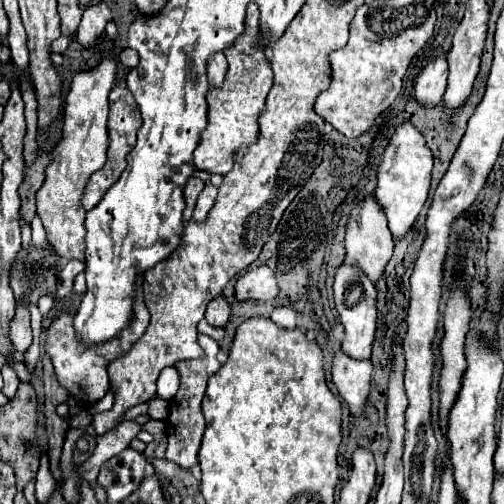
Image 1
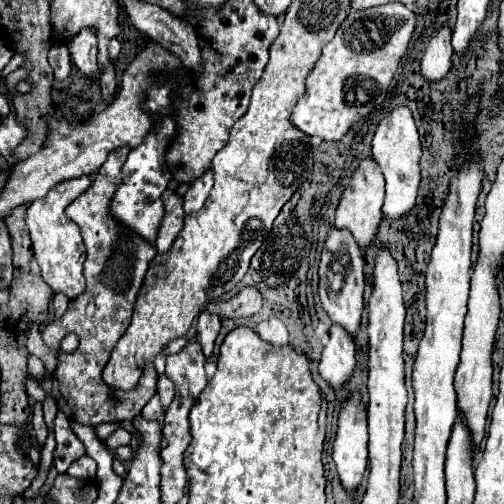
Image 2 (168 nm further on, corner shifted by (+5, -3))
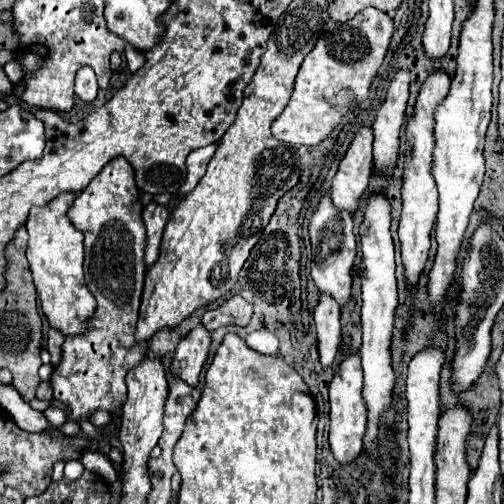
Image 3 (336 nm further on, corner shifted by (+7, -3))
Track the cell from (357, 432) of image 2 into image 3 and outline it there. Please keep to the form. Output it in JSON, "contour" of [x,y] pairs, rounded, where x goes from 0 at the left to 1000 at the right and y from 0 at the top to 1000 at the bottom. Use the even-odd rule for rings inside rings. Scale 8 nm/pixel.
{"contour":[[[712,702],[685,706],[653,762],[653,833],[653,881],[665,913],[673,921],[700,917],[720,893],[720,865],[728,845],[728,806],[720,794],[720,738],[712,722]]]}

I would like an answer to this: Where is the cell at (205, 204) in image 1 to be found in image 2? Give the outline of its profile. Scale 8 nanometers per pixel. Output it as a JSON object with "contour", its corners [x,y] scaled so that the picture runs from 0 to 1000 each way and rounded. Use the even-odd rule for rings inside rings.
{"contour":[[[411,337],[399,353],[391,353],[383,361],[383,369],[363,389],[363,397],[367,397],[367,405],[363,405],[367,425],[379,425],[379,421],[391,421],[395,413],[403,413],[411,389],[419,381],[419,373],[423,373],[423,341]]]}

